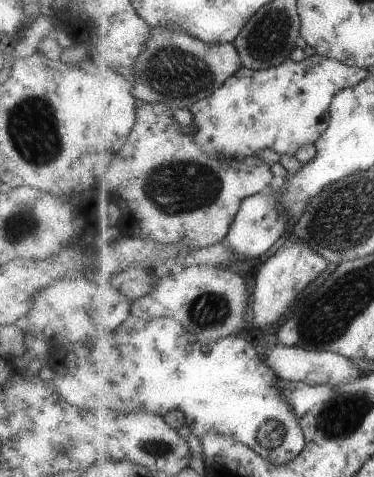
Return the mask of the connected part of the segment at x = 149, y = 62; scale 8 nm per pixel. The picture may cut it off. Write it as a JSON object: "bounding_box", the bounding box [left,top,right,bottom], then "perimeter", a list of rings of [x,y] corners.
{"bounding_box":[126,26,242,111],"perimeter":[[[157,26],[152,31],[146,48],[135,58],[134,64],[126,73],[133,79],[134,94],[141,103],[167,104],[178,111],[189,109],[194,103],[207,99],[242,67],[242,59],[234,42],[209,43],[189,32],[172,31],[165,26]]]}

